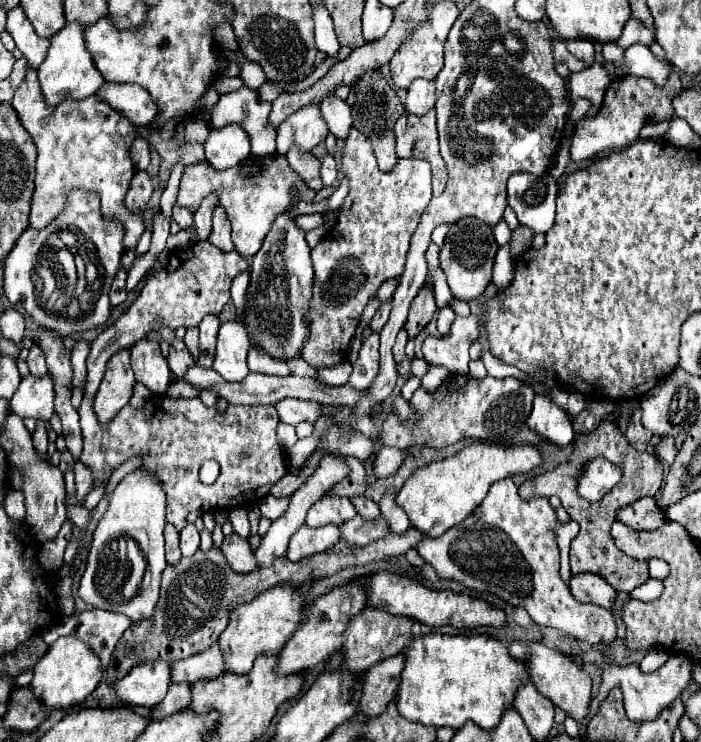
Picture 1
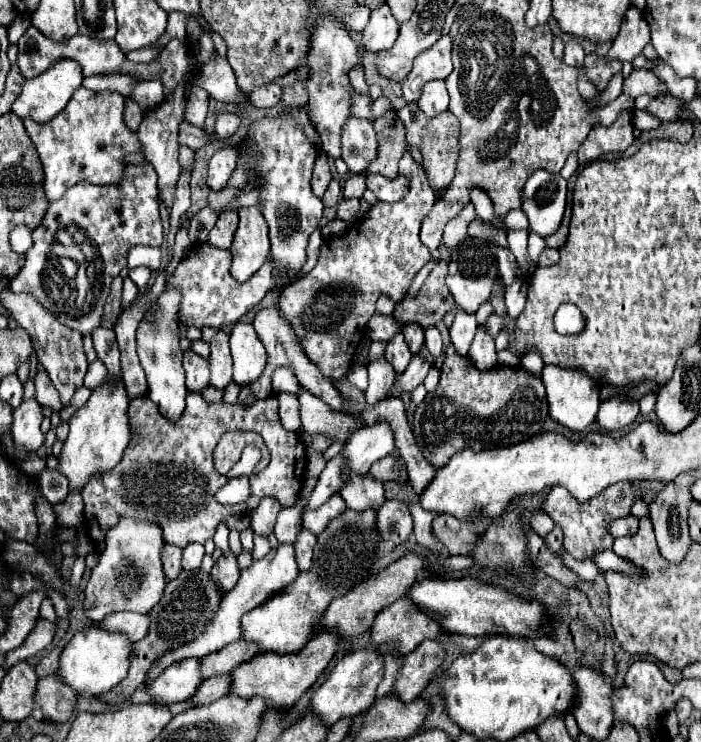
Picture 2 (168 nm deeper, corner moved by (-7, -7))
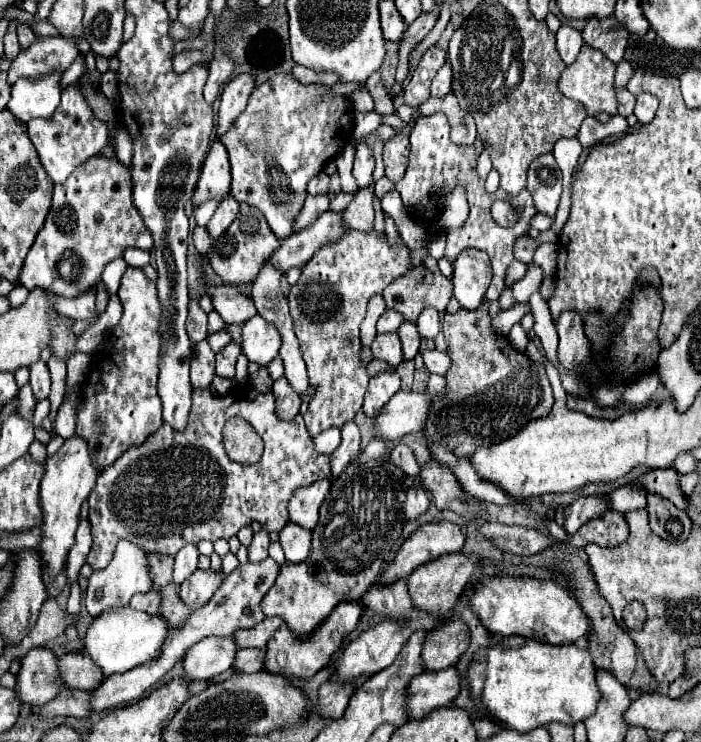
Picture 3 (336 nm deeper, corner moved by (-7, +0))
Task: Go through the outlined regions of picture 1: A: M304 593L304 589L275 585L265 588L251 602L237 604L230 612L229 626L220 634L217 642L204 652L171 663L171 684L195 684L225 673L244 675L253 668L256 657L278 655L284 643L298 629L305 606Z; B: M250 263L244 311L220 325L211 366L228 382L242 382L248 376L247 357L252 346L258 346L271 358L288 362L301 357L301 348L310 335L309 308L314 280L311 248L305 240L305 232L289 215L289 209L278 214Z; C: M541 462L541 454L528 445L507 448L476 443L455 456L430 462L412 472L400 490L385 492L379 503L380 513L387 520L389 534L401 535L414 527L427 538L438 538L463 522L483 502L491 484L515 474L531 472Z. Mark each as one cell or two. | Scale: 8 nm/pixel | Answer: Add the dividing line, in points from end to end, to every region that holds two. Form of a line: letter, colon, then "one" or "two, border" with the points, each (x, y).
A: two, border (217, 642), (222, 657), (225, 672)
B: two, border (236, 317), (246, 330), (247, 338), (252, 345)
C: two, border (396, 491), (394, 493), (394, 501), (404, 512), (411, 526)

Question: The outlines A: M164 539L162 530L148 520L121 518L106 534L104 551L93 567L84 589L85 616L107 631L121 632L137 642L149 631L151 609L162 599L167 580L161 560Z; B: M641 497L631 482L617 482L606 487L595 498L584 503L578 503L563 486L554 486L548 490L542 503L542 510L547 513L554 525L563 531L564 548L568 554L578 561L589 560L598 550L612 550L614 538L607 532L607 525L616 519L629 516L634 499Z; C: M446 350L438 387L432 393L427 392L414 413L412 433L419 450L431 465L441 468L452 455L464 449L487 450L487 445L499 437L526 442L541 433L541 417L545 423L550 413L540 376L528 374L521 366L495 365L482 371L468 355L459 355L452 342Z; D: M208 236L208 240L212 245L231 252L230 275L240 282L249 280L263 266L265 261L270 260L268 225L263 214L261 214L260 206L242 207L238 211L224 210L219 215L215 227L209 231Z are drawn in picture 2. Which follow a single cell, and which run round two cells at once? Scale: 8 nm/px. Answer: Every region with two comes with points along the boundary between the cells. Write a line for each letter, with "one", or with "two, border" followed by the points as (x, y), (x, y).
A: two, border (147, 614), (123, 610), (108, 614), (97, 623)
B: one
C: one
D: two, border (238, 211), (237, 227), (233, 234), (232, 243), (227, 249)

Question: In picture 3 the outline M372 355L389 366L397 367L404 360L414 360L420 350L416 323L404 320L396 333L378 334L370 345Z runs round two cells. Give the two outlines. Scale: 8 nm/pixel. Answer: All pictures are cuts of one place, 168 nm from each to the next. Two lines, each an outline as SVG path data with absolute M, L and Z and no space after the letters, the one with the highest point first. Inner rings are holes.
M404 320L396 333L399 335L401 345L403 345L404 360L414 360L420 350L420 335L416 323Z
M397 333L378 334L370 347L374 358L389 366L397 367L404 361L403 345Z

